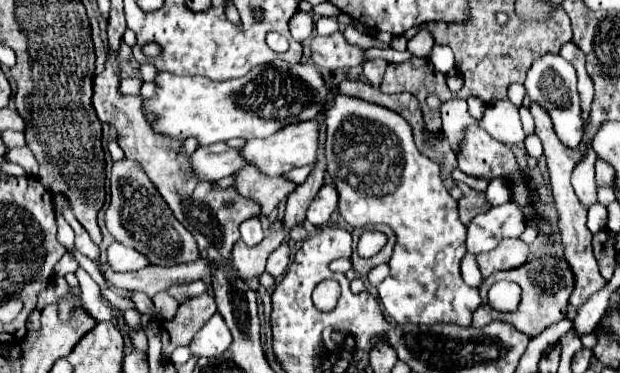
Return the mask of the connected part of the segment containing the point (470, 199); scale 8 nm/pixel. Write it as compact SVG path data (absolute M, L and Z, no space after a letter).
M457 182L457 186L461 188L463 196L459 200L459 216L461 216L461 222L471 222L473 216L489 210L491 206L485 202L485 192L475 192L471 190L469 186Z

